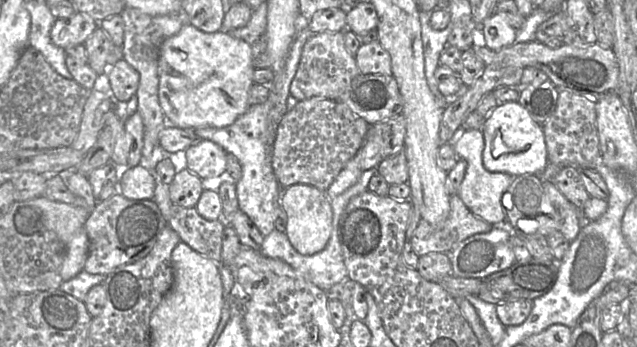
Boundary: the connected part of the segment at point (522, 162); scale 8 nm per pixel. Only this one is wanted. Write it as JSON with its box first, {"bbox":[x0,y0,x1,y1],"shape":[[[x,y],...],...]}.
{"bbox":[482,101,549,176],"shape":[[[517,101],[514,102],[505,102],[504,104],[497,106],[493,109],[493,111],[488,115],[488,117],[484,117],[486,120],[482,126],[482,131],[484,135],[484,141],[485,141],[485,147],[482,153],[482,161],[483,166],[486,170],[489,172],[503,172],[508,173],[513,176],[523,175],[523,174],[541,174],[546,166],[549,163],[548,160],[548,153],[545,143],[545,136],[544,136],[544,130],[543,126],[535,122],[532,117],[530,116],[529,112]]]}

